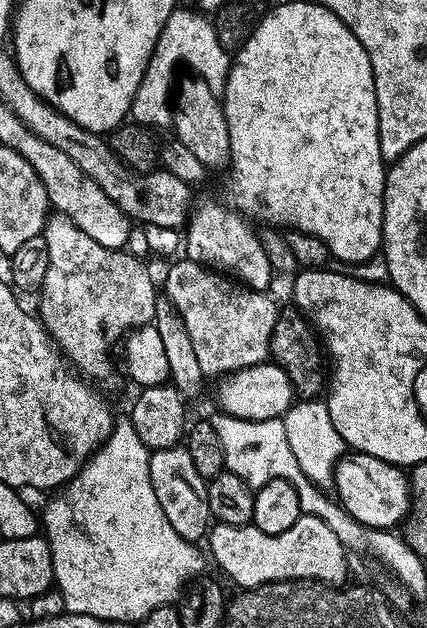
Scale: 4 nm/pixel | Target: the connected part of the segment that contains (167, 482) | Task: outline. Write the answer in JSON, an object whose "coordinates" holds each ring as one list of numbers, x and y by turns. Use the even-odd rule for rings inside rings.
{"coordinates":[[185,446,176,448,155,448,149,454,149,473,151,474,151,490,155,490,155,498,159,498,159,506,163,506,163,514,167,514,167,522,175,529,179,538,201,542,208,537,213,515,207,502,207,480,195,470,194,461]]}

